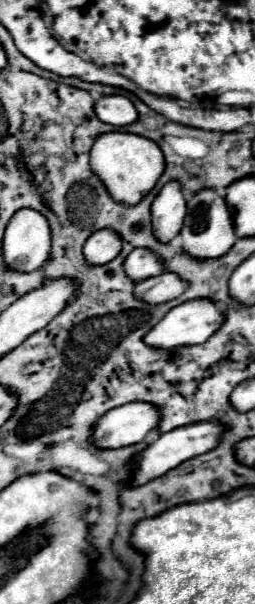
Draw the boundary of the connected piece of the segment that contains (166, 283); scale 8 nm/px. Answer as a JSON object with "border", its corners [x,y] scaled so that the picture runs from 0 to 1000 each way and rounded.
{"border":[[[639,449],[616,459],[584,459],[569,465],[545,465],[529,475],[529,488],[576,502],[647,502],[686,492],[702,492],[725,482],[725,465],[694,459],[694,452]]]}

